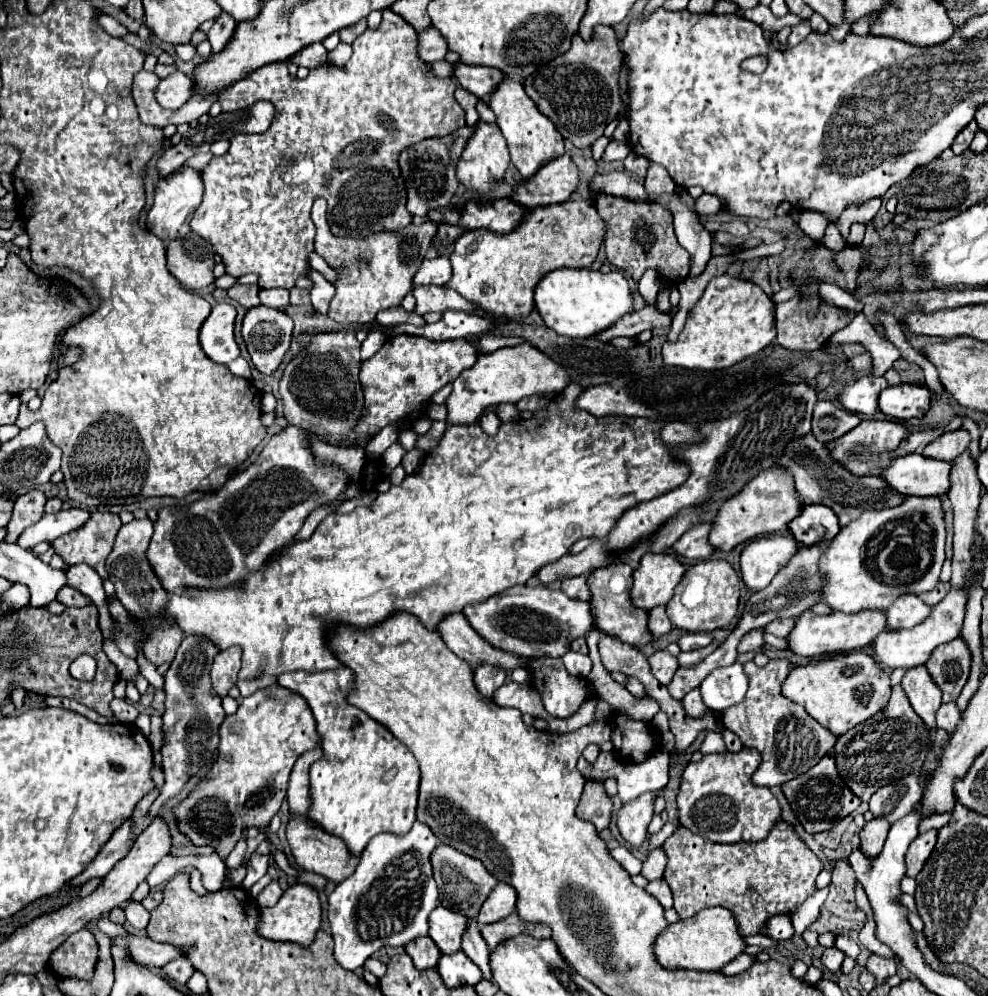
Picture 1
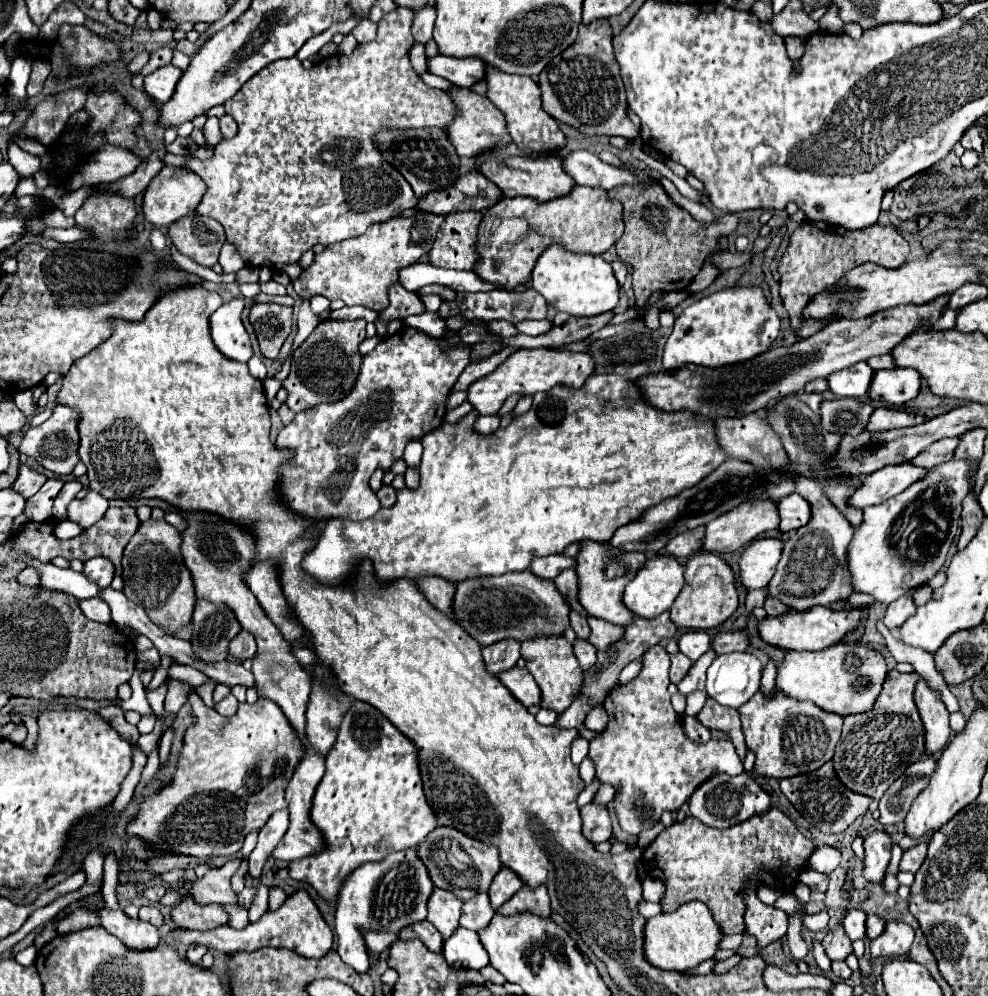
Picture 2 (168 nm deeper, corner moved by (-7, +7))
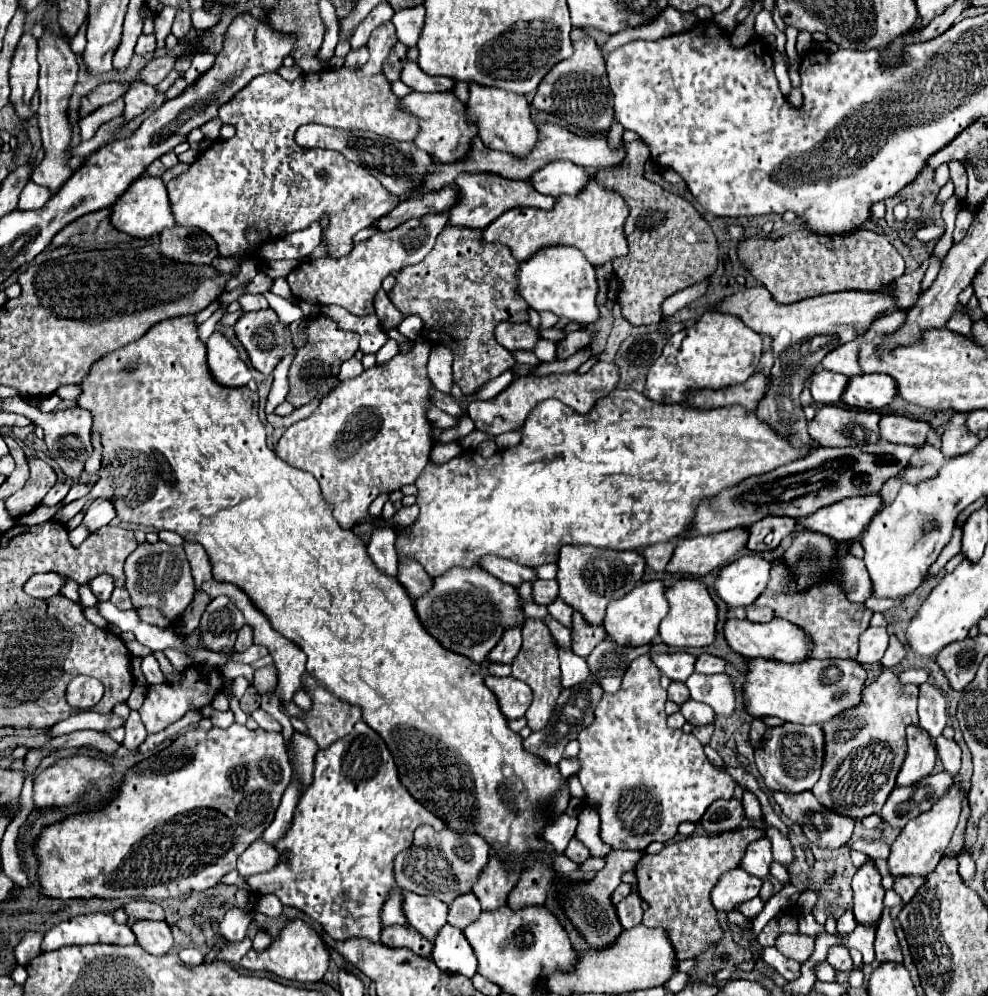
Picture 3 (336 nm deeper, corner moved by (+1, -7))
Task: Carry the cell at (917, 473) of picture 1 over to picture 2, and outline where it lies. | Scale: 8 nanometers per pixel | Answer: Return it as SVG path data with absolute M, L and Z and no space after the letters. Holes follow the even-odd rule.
M911 462L885 466L869 476L865 476L863 486L849 498L849 504L857 506L857 508L881 504L887 498L893 498L899 492L903 492L905 488L909 488L913 482L921 480L925 474L929 474L929 470L917 468Z

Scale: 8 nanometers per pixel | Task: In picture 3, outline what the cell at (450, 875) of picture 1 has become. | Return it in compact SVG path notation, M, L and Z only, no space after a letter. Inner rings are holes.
M421 824L415 830L411 848L403 850L395 858L397 886L421 896L433 894L451 904L453 898L465 894L477 882L479 872L489 860L489 844L479 834L457 834L455 830L433 832L429 824Z

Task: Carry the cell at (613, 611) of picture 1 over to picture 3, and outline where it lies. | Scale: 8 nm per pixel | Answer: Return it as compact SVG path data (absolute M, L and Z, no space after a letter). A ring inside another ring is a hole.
M563 546L557 562L559 596L575 610L579 610L589 624L599 626L605 616L605 608L619 594L627 594L637 586L645 570L645 558L637 550L615 552L595 546Z

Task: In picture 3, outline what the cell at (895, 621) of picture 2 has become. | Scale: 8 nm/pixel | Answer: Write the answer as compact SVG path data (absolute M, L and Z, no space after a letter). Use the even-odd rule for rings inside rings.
M883 626L867 628L859 638L859 652L853 658L859 664L877 664L889 646L889 634Z

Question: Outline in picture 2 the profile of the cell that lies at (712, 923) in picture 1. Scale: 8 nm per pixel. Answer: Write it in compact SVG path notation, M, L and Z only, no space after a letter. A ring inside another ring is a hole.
M687 902L679 910L669 914L659 914L655 918L649 918L645 924L645 956L651 964L655 964L661 970L679 970L687 972L699 966L703 960L715 956L719 950L719 942L723 940L723 932L713 920L713 914L709 908L699 902Z

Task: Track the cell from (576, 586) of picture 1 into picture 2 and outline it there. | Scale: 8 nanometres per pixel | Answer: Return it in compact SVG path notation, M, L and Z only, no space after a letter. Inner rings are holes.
M567 568L567 570L561 572L553 582L557 584L557 588L559 588L565 596L569 596L569 598L577 598L577 596L579 596L579 580L577 580L577 572L575 572L575 570Z

